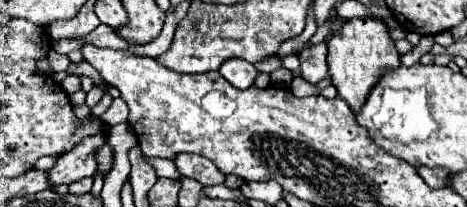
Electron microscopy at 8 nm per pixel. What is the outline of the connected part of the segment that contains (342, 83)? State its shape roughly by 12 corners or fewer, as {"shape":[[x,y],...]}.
{"shape":[[350,19],[328,41],[328,73],[360,113],[384,69],[398,69],[386,27]]}

